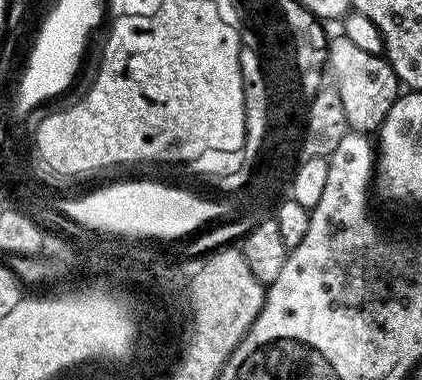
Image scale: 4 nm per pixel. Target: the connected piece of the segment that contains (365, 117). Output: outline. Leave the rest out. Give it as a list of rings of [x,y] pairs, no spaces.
[[[336,35],[329,44],[329,68],[335,77],[333,83],[341,94],[345,105],[348,129],[364,134],[374,133],[385,122],[393,102],[401,95],[401,85],[397,74],[382,55],[374,56],[369,50],[361,50],[348,36]]]

